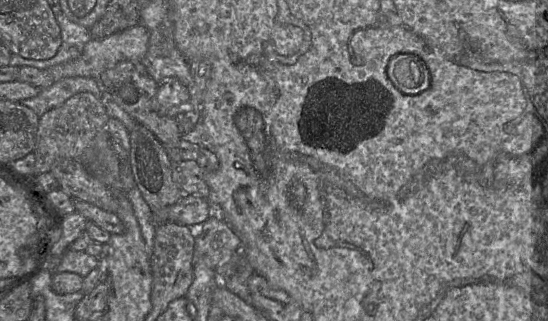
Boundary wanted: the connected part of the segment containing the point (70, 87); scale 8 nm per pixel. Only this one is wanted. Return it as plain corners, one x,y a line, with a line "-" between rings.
77,76
59,80
50,87
41,89
36,97
18,102
42,117
47,111
61,106
72,96
83,92
92,93
99,100
103,93
95,78

